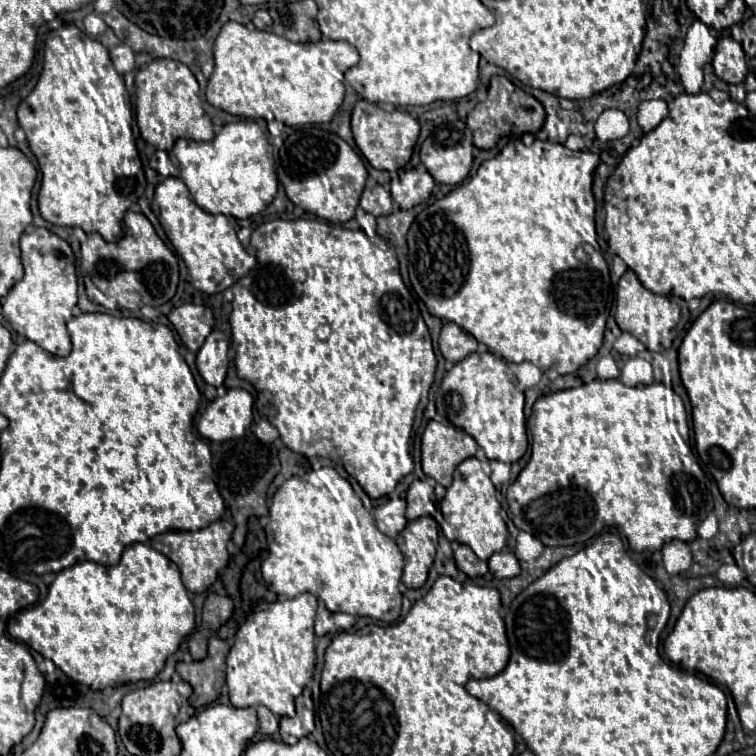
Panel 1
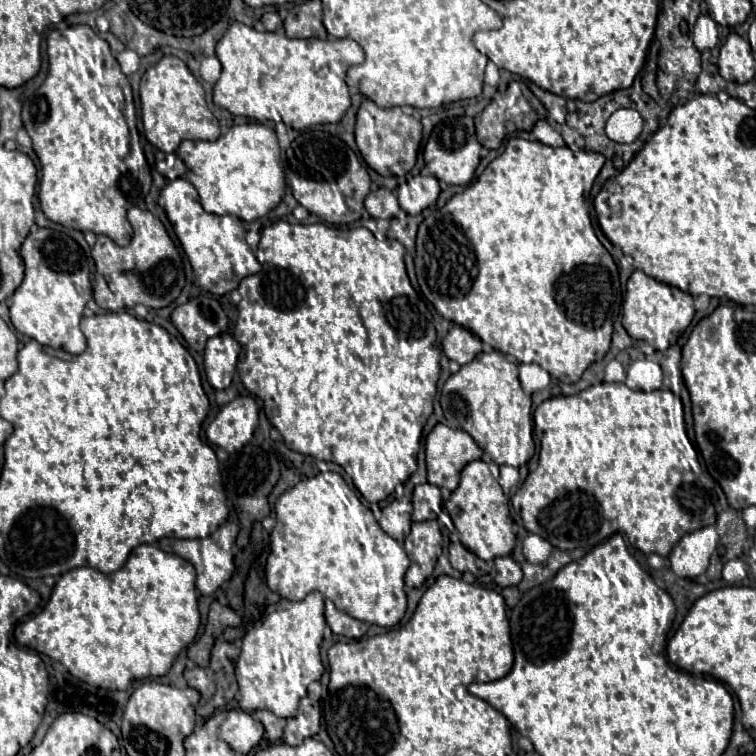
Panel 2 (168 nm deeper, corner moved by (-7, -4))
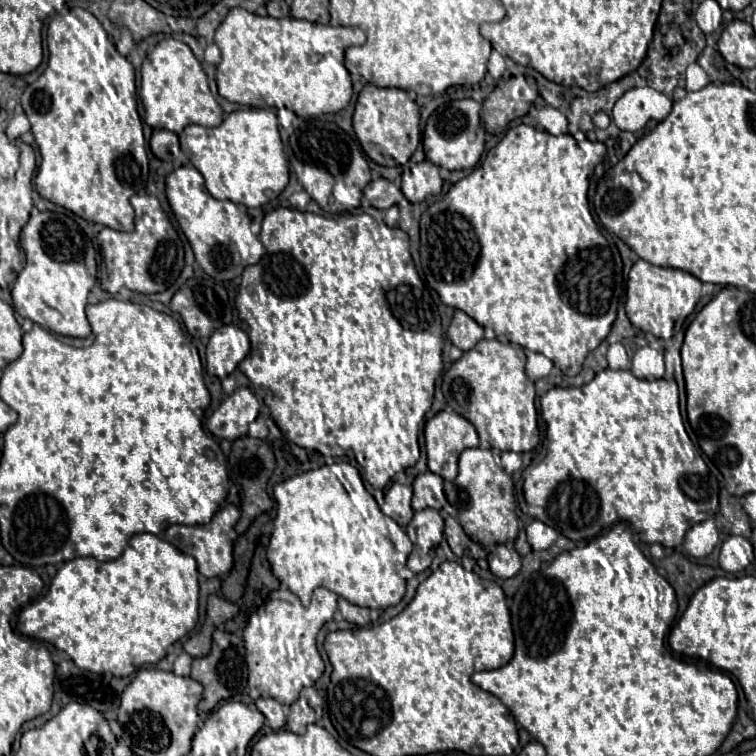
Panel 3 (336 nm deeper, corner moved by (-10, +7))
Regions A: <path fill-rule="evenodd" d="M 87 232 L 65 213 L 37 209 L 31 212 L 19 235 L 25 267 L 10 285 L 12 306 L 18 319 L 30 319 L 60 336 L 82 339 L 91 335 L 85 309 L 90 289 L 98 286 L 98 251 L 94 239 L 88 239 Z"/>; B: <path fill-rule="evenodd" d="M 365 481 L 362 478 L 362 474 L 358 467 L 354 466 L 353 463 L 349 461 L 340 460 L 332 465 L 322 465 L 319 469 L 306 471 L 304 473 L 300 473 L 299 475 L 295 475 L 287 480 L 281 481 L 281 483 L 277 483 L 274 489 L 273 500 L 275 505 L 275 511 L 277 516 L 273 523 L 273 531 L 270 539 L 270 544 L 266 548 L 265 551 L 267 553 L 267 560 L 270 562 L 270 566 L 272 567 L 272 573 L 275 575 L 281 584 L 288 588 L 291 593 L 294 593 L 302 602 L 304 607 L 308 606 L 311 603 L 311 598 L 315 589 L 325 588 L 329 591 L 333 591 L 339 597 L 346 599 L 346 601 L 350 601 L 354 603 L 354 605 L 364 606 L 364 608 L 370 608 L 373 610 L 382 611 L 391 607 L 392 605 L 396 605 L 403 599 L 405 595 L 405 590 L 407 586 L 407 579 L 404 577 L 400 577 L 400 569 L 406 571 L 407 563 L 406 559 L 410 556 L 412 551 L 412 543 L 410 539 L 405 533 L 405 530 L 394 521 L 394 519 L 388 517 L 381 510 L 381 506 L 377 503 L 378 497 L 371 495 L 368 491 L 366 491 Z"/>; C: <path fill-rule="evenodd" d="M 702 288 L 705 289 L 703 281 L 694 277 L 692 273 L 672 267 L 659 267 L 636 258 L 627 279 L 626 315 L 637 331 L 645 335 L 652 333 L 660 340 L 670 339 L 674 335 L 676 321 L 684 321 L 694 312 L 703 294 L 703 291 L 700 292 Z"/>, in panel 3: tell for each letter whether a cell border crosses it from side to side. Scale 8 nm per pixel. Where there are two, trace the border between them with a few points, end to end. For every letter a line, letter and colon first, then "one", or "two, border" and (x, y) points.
A: one
B: one
C: one

